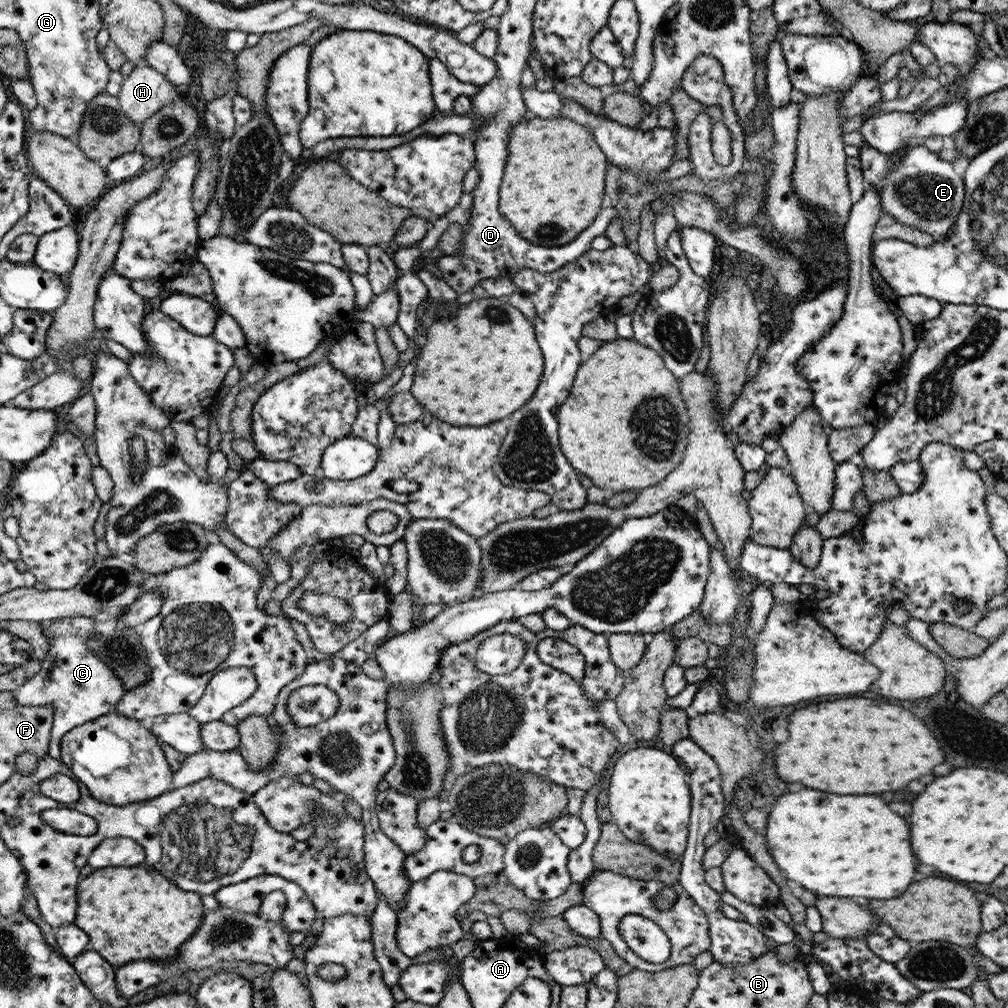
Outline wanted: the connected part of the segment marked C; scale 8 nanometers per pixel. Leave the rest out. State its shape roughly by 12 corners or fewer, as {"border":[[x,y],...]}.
{"border":[[86,616],[43,624],[40,671],[14,692],[55,707],[50,756],[63,736],[114,712],[126,689],[87,647]]}

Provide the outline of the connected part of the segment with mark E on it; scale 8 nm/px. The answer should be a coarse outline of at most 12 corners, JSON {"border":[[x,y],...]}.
{"border":[[922,146],[858,156],[882,214],[944,237],[964,178]]}

